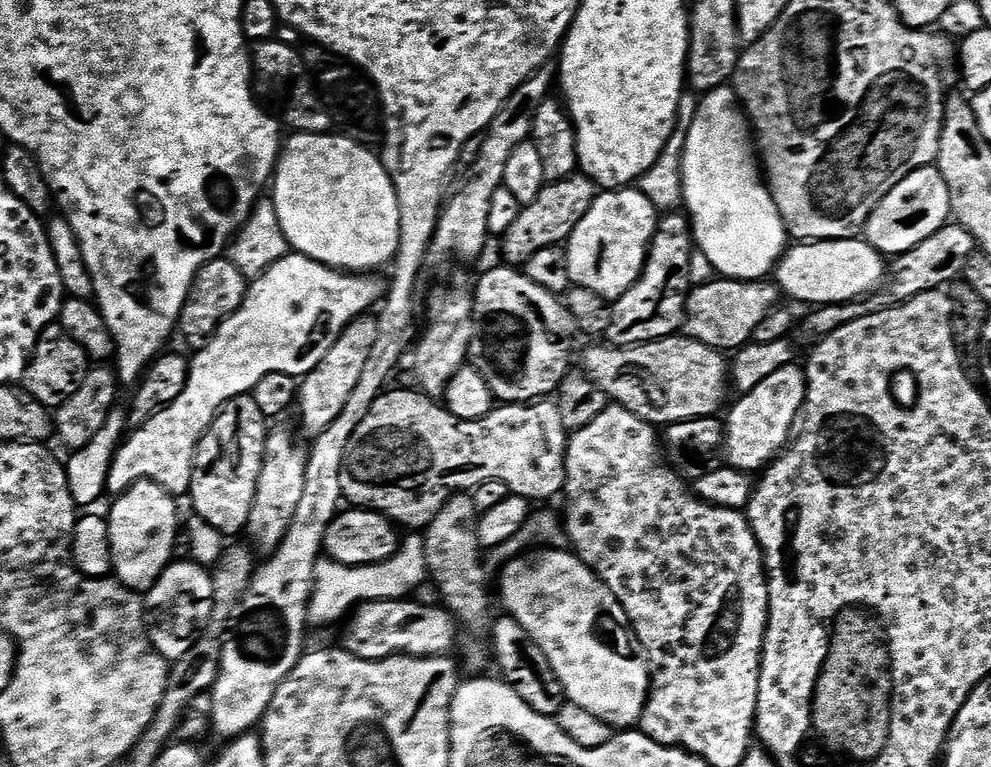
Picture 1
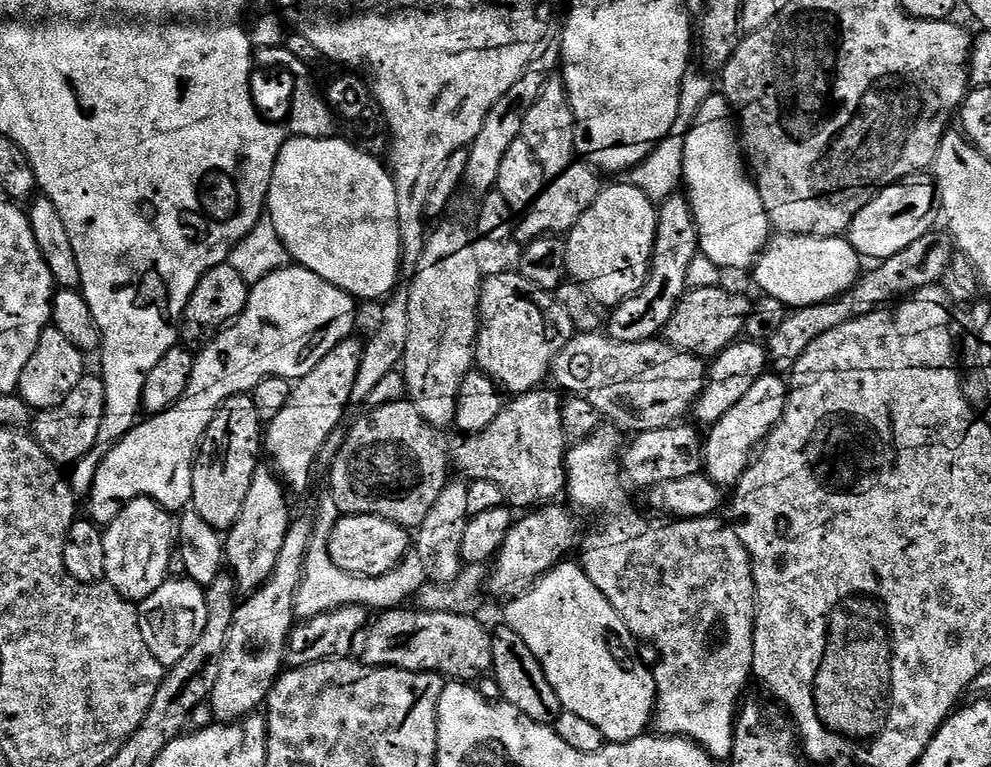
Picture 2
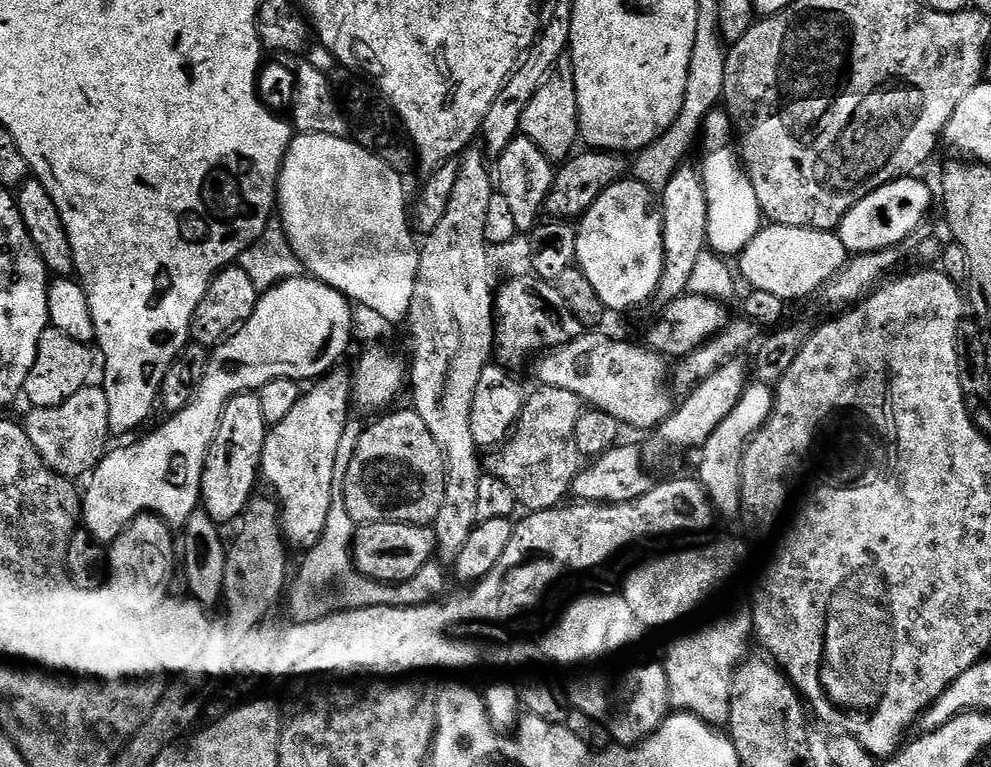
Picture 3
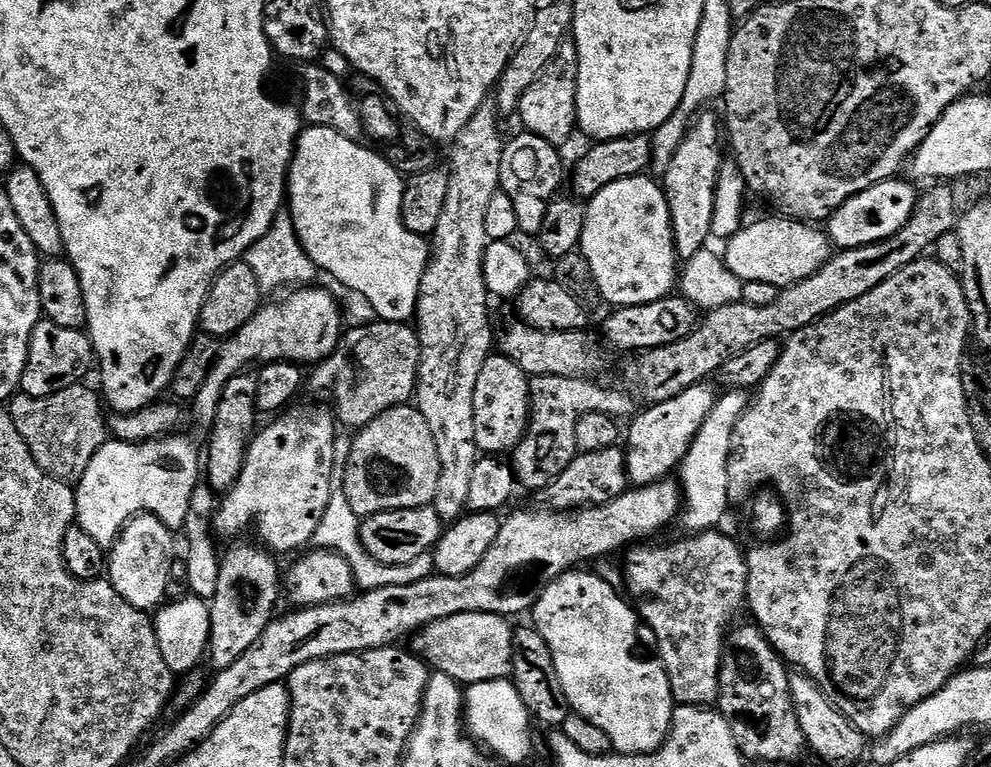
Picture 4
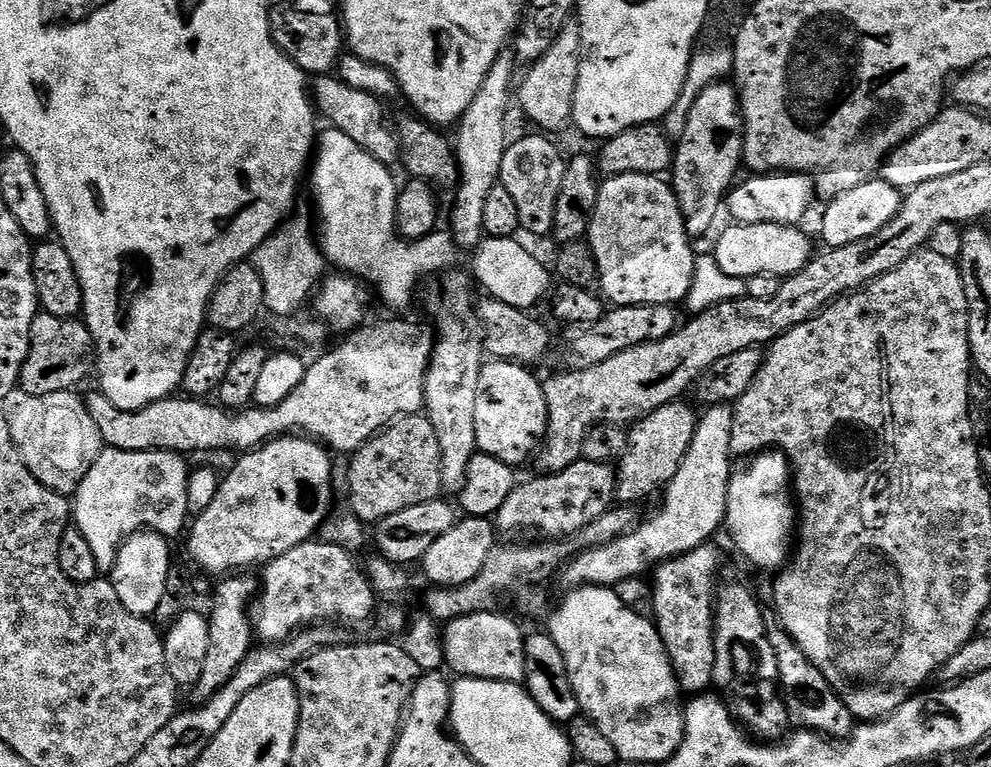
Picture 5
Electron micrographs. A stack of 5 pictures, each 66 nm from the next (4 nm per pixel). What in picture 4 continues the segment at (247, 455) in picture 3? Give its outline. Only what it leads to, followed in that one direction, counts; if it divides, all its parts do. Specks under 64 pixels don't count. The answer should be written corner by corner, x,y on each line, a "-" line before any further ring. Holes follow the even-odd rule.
241,374
226,382
216,407
216,423
210,428
212,441
208,444
208,456
206,452
206,484
220,494
232,488
242,474
244,455
248,452
249,443
258,428
258,423
256,424
258,382
255,375
248,375

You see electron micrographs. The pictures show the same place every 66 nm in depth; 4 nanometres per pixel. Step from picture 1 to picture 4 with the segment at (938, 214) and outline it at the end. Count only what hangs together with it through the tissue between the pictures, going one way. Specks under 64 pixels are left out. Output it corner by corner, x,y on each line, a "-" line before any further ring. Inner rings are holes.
900,179
883,180
880,184
870,186
870,190
862,190
862,194
850,198
839,210
832,213
827,221
826,231
837,249
857,248
870,242
882,242
890,238
890,234
898,234
898,230
906,226
916,209
918,188
915,188
915,183
907,184

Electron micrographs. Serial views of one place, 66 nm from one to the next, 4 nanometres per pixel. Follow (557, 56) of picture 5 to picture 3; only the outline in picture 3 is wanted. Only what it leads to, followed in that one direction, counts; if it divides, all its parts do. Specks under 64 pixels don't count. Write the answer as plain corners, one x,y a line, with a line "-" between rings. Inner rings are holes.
564,55
552,67
542,86
538,86
538,94
530,98
530,106
526,106
522,113
520,130
522,135
530,138
530,142
534,142
550,161
563,162
573,155
577,147
575,144
580,140
580,115
571,55

